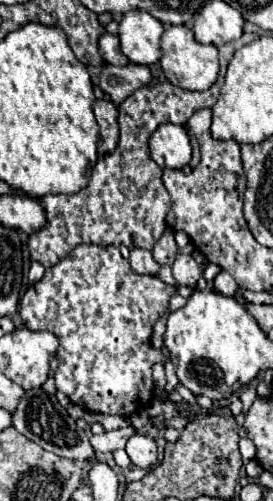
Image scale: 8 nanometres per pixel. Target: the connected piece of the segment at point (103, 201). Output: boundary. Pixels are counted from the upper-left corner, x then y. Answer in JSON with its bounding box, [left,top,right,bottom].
[27,34,257,268]

